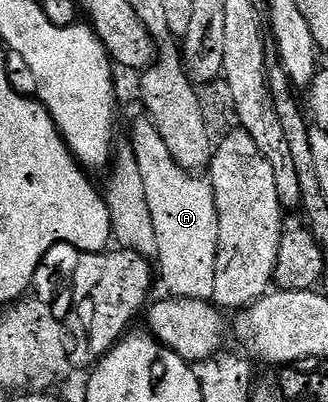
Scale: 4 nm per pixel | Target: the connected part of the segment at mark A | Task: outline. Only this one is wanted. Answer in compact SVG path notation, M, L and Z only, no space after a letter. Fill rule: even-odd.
M141 118L133 122L130 143L134 158L138 158L138 170L146 189L146 203L154 218L155 237L158 238L156 260L159 279L160 276L164 279L164 284L172 291L169 293L173 297L211 301L214 294L214 262L218 254L218 210L211 183L203 175L187 172L185 168L178 166L178 162L174 162L174 158L170 158L170 150L166 150L166 142L162 142L162 134L158 134L152 120Z

